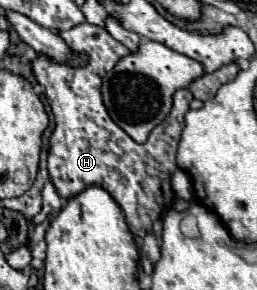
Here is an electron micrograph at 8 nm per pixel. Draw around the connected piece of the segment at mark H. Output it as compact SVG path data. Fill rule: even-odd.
M82 22L66 32L60 32L60 36L66 40L66 44L72 50L86 52L90 56L90 60L88 60L88 66L84 66L84 68L56 64L46 56L38 56L32 60L32 70L38 78L38 82L42 86L46 86L44 94L50 100L50 108L52 108L54 122L56 122L56 128L50 136L50 154L48 154L48 172L50 172L52 184L56 186L58 194L64 200L70 196L76 196L78 192L82 192L86 186L92 186L92 184L106 188L112 194L112 198L120 204L130 230L134 234L144 232L144 224L152 224L154 220L158 220L164 214L166 208L170 208L172 194L174 194L170 188L170 174L178 168L176 166L176 148L178 148L182 128L184 128L184 116L190 110L192 96L188 90L180 90L174 96L174 106L172 106L172 112L168 114L168 118L150 132L146 144L136 144L120 126L116 126L112 122L112 118L108 116L108 112L102 104L102 94L100 94L100 84L102 84L104 72L110 70L122 56L130 54L130 50L126 46L122 46L120 42L116 42L104 28L92 26L88 22Z

